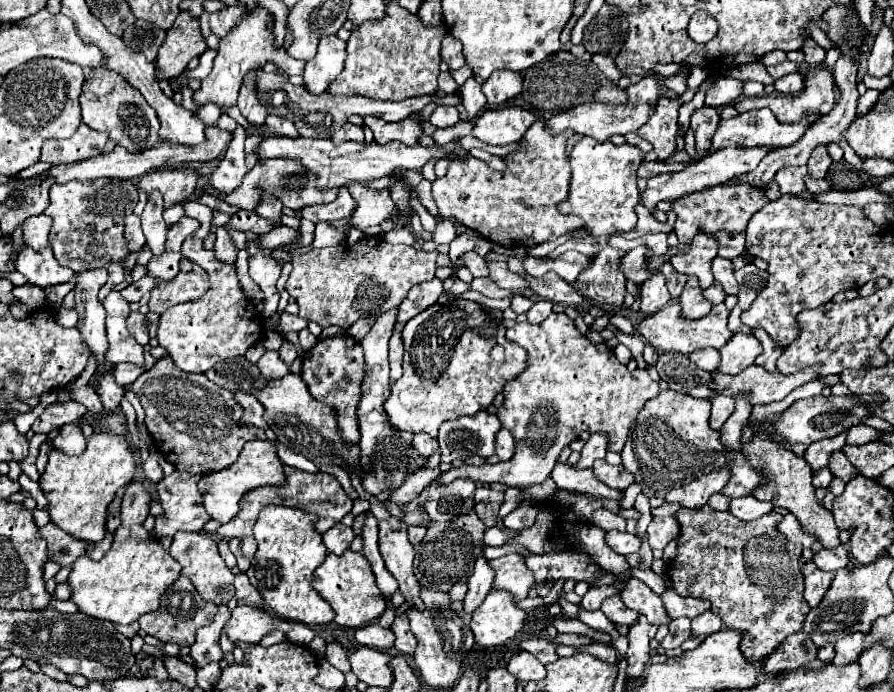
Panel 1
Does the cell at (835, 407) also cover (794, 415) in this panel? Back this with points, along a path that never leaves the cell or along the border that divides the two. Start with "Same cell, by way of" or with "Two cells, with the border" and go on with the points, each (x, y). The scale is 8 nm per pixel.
Same cell, by way of (807, 413)

